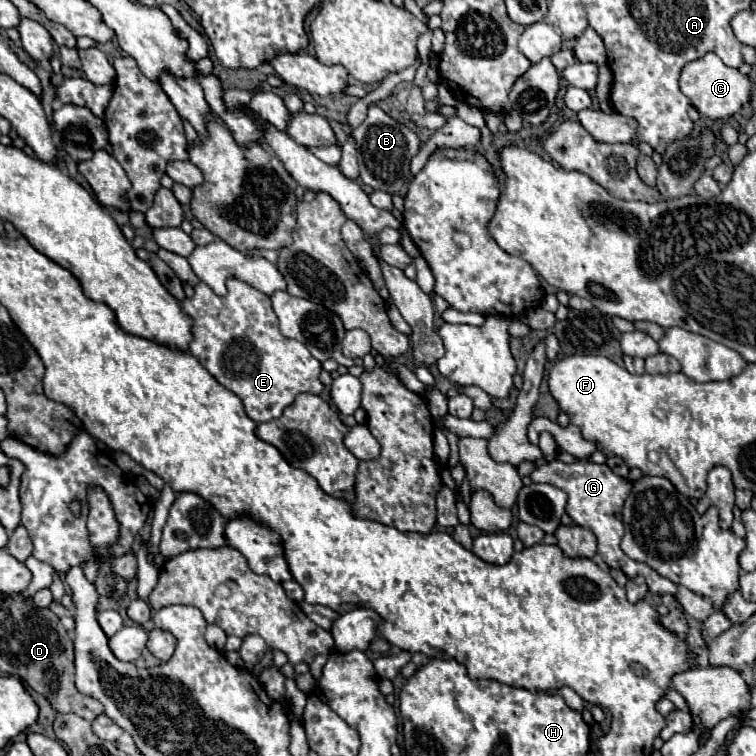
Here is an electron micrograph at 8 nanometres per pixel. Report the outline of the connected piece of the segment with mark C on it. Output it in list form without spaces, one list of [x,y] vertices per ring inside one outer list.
[[[706,53],[702,59],[688,63],[680,75],[680,89],[700,111],[700,115],[716,121],[736,115],[750,101],[750,79],[738,69],[726,67],[718,55]]]

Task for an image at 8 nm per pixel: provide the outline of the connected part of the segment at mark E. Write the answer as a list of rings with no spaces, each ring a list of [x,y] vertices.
[[[234,277],[226,281],[226,289],[228,293],[220,297],[206,283],[198,283],[194,295],[182,301],[184,311],[194,319],[190,353],[200,365],[242,399],[246,415],[256,423],[280,417],[300,393],[320,395],[324,389],[318,379],[322,363],[302,343],[282,337],[270,297]]]

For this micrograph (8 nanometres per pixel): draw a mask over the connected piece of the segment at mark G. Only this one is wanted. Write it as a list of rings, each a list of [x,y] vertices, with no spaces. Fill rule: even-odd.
[[[580,459],[574,463],[562,463],[562,461],[554,461],[554,463],[546,463],[540,469],[536,469],[530,479],[534,483],[550,483],[562,491],[566,491],[568,501],[566,501],[566,513],[572,517],[572,521],[580,527],[590,529],[596,535],[598,541],[598,553],[602,555],[602,559],[608,563],[608,567],[618,567],[628,575],[628,577],[636,577],[642,575],[646,579],[646,585],[650,589],[650,593],[676,593],[676,585],[658,575],[652,567],[648,567],[646,563],[634,561],[630,559],[622,549],[620,549],[620,541],[624,535],[624,525],[614,517],[614,511],[618,511],[622,507],[622,501],[626,501],[626,493],[630,493],[630,483],[628,479],[616,475],[608,465],[596,465],[588,459]]]

